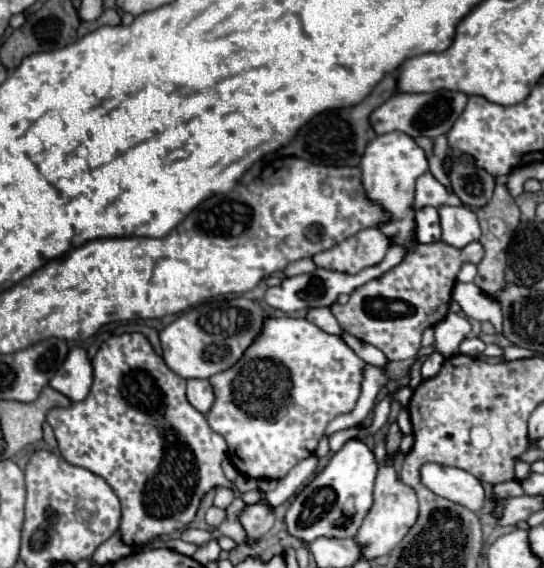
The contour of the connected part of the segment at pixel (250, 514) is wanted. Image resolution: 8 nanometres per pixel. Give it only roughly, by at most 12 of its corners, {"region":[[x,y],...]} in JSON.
{"region":[[249,505],[241,523],[251,539],[273,527],[275,515],[263,505]]}

